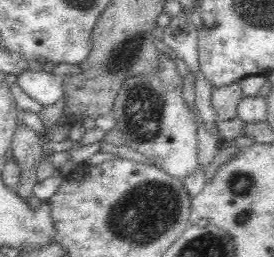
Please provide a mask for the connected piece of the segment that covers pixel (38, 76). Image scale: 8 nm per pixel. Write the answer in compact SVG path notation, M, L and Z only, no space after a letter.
M45 70L21 71L16 77L18 87L42 107L54 107L63 98L61 78Z

